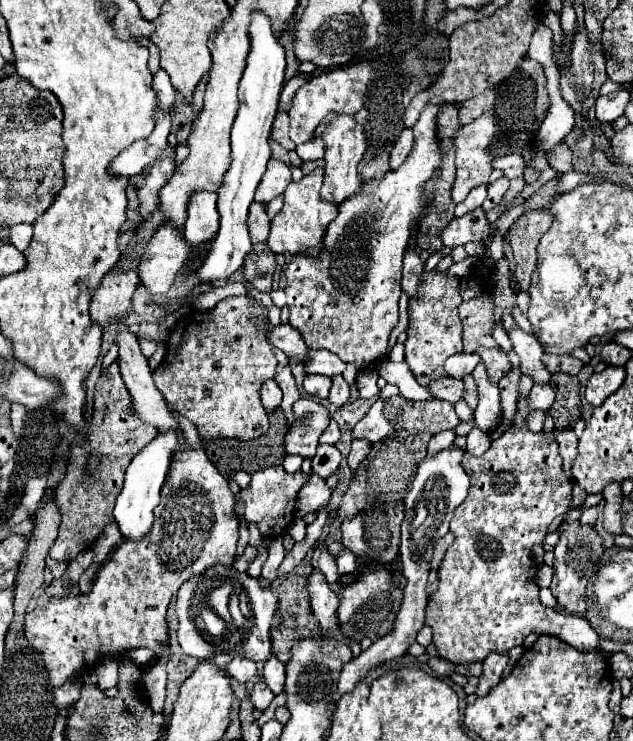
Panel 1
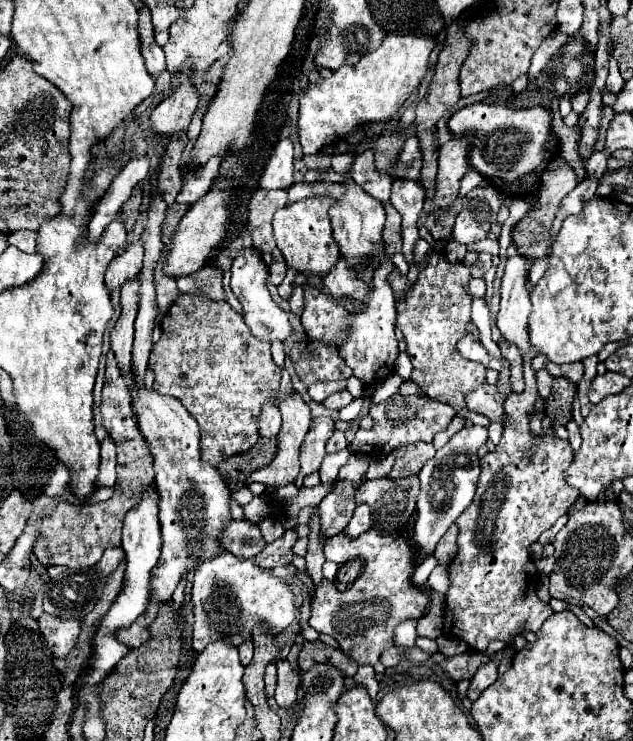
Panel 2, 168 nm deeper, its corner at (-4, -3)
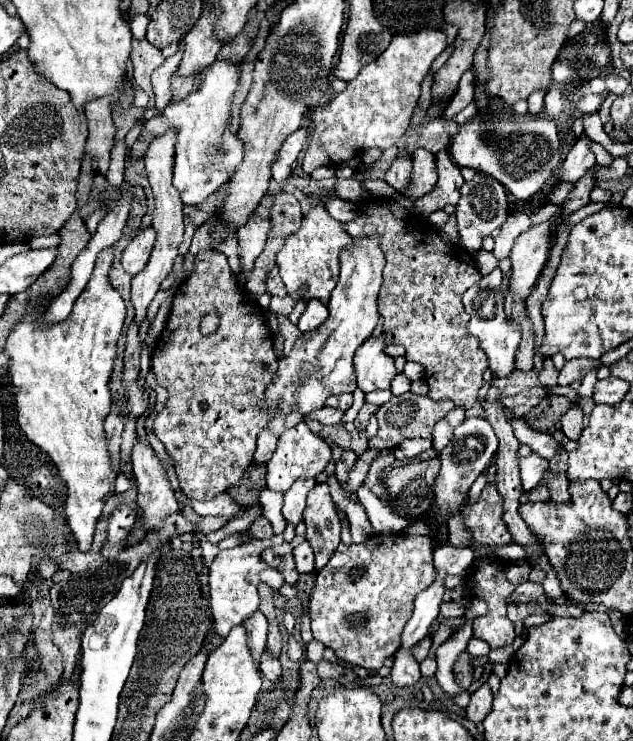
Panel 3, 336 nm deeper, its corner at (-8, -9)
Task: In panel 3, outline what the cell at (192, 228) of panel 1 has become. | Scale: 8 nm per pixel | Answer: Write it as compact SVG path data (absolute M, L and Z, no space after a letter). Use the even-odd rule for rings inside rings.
M216 59L212 65L204 67L196 75L198 87L190 91L184 99L170 101L162 113L144 121L140 141L156 139L166 131L176 131L176 151L174 151L174 187L180 191L186 205L200 205L222 187L234 167L244 159L242 141L238 139L238 125L232 121L232 101L240 85L240 63L228 59Z

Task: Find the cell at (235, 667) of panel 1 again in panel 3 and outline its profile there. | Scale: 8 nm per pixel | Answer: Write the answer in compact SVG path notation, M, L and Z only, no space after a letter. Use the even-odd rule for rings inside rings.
M256 611L256 615L250 615L250 619L246 619L246 623L242 623L242 625L248 629L248 643L250 643L252 655L258 663L260 655L264 651L264 645L266 645L266 637L268 637L268 621L262 615L262 611Z

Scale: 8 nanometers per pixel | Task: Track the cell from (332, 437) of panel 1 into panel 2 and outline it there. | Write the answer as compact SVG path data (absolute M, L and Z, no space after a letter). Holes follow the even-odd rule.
M334 431L334 435L328 439L328 445L326 445L326 451L332 453L332 451L340 451L344 449L348 443L346 443L346 437L342 431Z

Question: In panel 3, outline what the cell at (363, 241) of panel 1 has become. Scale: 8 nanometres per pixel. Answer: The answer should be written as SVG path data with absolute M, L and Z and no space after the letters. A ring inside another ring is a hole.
M384 335L378 339L370 337L362 347L358 347L354 355L354 373L358 389L364 393L390 389L390 381L396 377L396 367L394 359L384 355Z

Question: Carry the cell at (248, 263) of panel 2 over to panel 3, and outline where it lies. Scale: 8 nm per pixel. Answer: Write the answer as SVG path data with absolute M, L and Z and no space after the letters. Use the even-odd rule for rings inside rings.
M252 213L250 219L242 227L238 227L236 235L242 271L250 271L254 267L254 259L262 253L270 227L272 227L270 219L262 219L256 213Z

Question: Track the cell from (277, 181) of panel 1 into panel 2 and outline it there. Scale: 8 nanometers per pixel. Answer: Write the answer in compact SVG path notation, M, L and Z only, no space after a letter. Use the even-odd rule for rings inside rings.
M282 139L260 177L260 189L288 189L294 183L294 157L292 157L292 141Z

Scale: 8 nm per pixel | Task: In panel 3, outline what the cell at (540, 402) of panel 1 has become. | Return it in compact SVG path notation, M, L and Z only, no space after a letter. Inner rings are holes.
M546 357L546 359L544 359L544 365L542 365L542 371L538 373L538 379L540 379L540 385L542 385L542 387L546 387L546 389L550 389L550 387L554 387L554 385L556 385L558 369L554 367L554 363L552 363L552 359L550 359L550 357Z

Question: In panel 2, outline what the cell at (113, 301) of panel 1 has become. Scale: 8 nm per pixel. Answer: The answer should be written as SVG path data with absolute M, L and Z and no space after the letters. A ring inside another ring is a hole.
M140 241L134 245L128 245L124 251L120 251L118 257L108 265L108 271L106 271L108 291L122 289L122 285L128 279L134 279L142 269L142 257L144 257L144 249L142 249Z

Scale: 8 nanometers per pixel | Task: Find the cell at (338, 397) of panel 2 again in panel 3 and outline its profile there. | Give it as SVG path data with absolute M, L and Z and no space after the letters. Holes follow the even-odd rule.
M322 407L322 409L318 409L318 411L310 411L306 417L304 417L304 421L306 419L314 419L314 421L318 421L318 423L322 423L322 425L336 425L340 419L342 419L342 411L340 409L332 409L332 407Z

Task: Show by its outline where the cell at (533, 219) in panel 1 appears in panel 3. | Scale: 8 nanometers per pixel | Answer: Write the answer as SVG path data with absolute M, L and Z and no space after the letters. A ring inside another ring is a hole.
M582 135L576 141L576 145L570 149L562 169L558 171L560 181L578 181L596 163L594 153L592 153L588 143L590 143L590 139L586 135Z

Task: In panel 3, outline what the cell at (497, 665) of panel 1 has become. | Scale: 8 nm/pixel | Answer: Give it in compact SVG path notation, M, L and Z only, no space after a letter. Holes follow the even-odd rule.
M482 685L480 689L476 689L472 693L472 699L470 699L470 705L466 707L466 717L472 721L472 723L482 723L484 717L492 711L492 693L490 693L490 687L488 685Z

